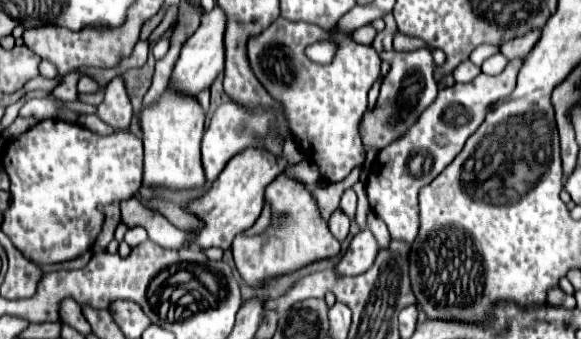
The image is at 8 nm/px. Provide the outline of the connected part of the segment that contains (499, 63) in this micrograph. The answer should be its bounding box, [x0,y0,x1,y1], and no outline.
[481,54,507,74]

